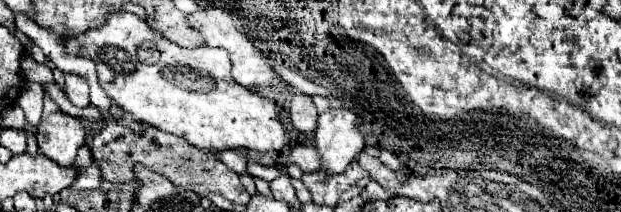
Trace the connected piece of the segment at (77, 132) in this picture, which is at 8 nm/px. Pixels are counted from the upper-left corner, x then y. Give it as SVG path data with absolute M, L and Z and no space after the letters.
M45 93L43 117L37 125L37 143L41 153L61 167L71 167L83 141L85 131L81 127L81 121L63 113L57 103Z

